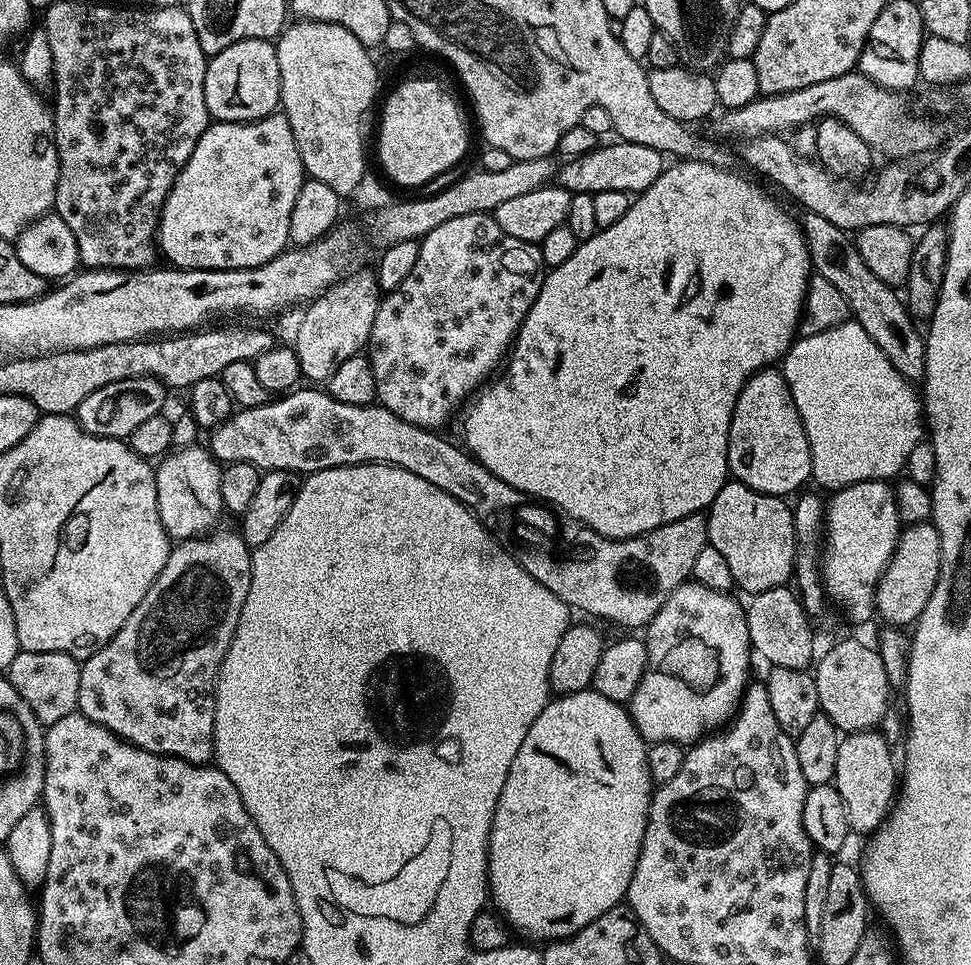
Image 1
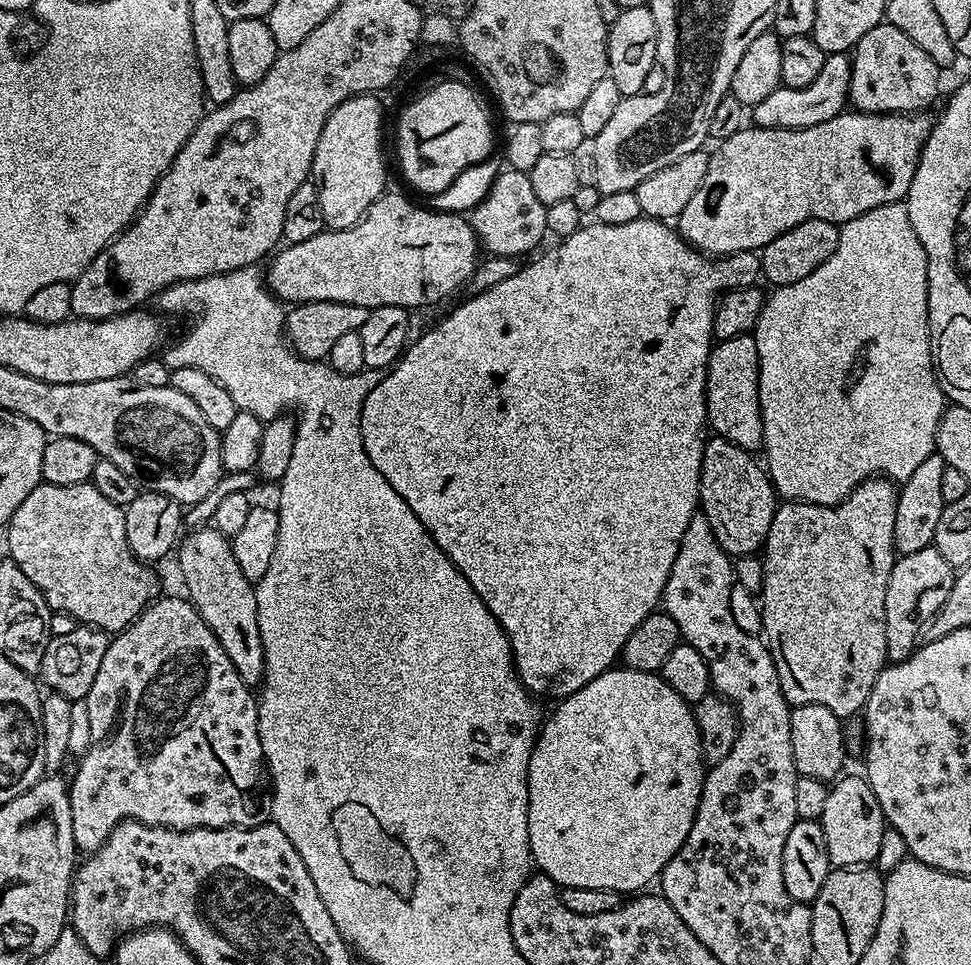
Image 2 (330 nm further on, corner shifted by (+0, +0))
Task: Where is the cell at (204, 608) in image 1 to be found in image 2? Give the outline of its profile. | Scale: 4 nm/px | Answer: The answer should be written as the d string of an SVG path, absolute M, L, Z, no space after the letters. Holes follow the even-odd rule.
M162 596L153 599L148 607L136 617L136 621L129 624L123 632L117 632L109 639L106 654L102 654L102 666L98 666L98 674L94 678L94 686L90 686L88 695L82 701L84 712L88 715L88 740L92 745L89 746L88 753L81 758L80 765L76 768L76 777L70 780L68 797L70 798L70 810L72 811L72 821L74 822L74 842L77 849L84 854L91 854L99 850L102 842L106 842L106 838L114 830L114 826L118 826L123 820L137 820L143 824L150 825L151 828L176 828L180 832L185 832L191 828L253 828L259 824L267 824L270 820L270 804L266 799L266 788L265 785L264 788L260 785L260 779L265 779L266 776L266 765L262 754L262 742L258 738L257 697L254 695L253 689L244 684L242 678L238 678L238 670L234 670L234 662L230 662L230 658L226 658L226 650L222 650L222 642L218 642L218 638L214 638L210 626L206 626L203 618L196 613L196 607L184 598L179 600L176 596Z

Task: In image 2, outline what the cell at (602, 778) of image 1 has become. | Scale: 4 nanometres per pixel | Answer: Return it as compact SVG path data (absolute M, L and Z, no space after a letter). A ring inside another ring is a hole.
M613 666L607 672L594 678L582 690L563 697L552 713L540 725L536 734L536 745L530 754L528 767L528 829L533 865L543 875L551 878L553 884L560 888L585 888L586 890L610 890L621 894L636 894L648 883L655 881L660 872L678 854L698 810L702 798L706 765L702 754L702 744L692 713L693 705L687 704L665 680L655 672L639 672L623 666Z

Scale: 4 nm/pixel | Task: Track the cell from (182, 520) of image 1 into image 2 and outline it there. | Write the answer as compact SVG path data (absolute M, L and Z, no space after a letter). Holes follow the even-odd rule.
M200 526L183 537L178 544L180 552L180 576L184 579L187 599L196 607L196 613L210 626L214 638L222 642L222 650L226 650L226 658L234 662L234 670L238 670L238 678L249 686L256 686L264 678L264 651L262 650L262 630L258 630L258 602L253 581L242 574L238 561L232 553L232 541L223 536L214 526Z

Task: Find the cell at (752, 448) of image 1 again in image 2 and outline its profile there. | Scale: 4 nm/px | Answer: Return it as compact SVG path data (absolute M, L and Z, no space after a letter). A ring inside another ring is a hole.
M755 335L735 336L713 343L706 370L706 410L711 431L751 453L755 453L764 443L759 377L760 363Z

